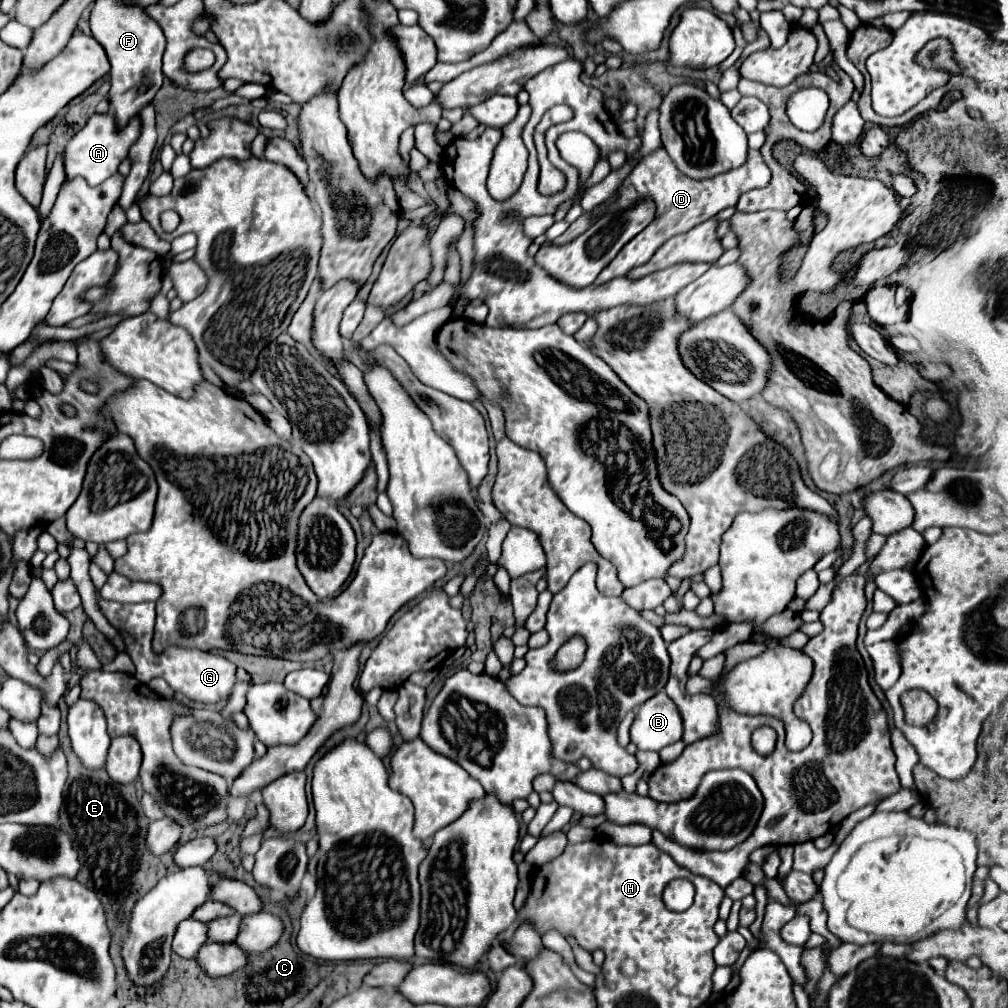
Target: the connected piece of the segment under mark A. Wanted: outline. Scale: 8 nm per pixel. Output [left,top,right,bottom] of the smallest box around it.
[65,112,143,186]

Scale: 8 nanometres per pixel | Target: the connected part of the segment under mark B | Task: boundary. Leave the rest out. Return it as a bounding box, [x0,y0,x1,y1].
[631,690,683,750]

